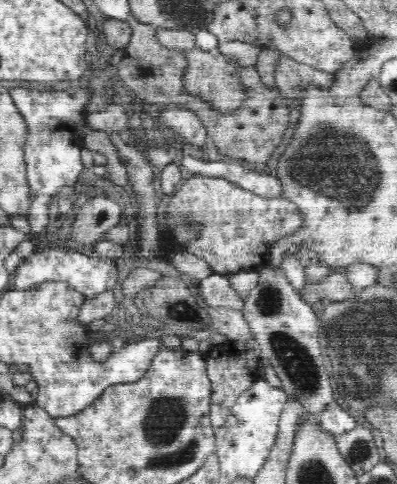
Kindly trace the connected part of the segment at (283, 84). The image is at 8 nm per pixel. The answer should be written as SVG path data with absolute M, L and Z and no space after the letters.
M278 51L274 61L275 88L286 98L299 97L297 86L300 83L320 83L329 85L332 73L318 70L306 63L294 60L294 58Z

